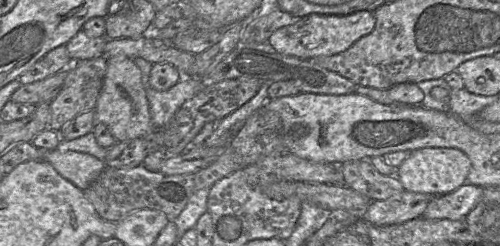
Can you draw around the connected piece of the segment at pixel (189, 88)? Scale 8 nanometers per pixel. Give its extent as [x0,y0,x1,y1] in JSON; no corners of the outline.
[135,58,206,127]

